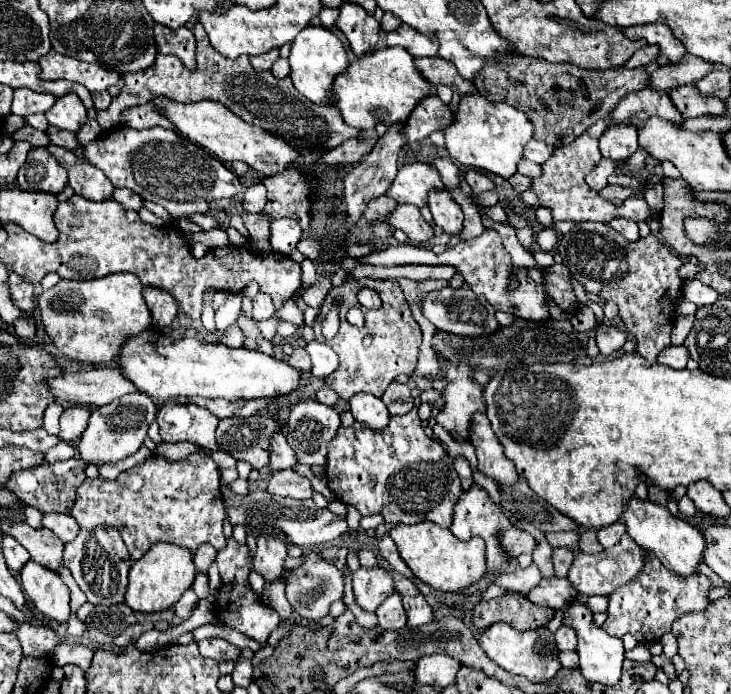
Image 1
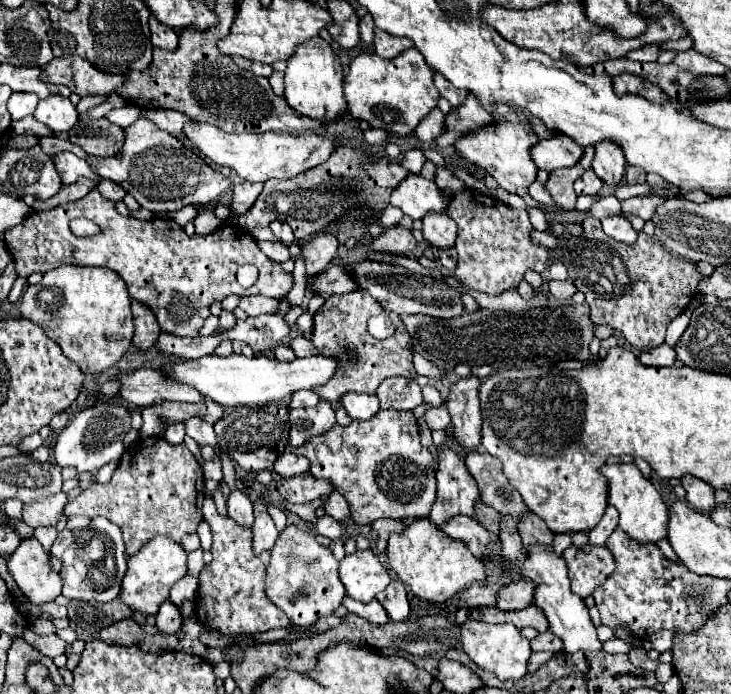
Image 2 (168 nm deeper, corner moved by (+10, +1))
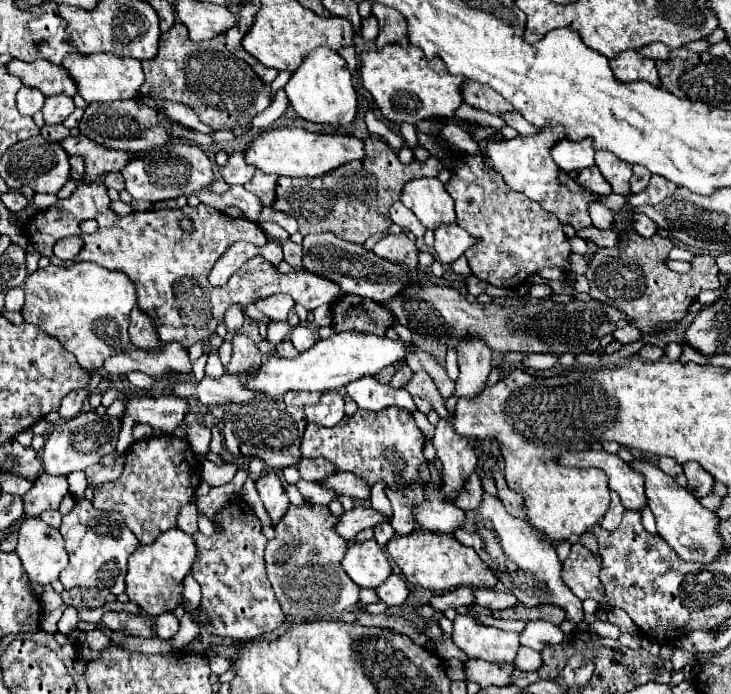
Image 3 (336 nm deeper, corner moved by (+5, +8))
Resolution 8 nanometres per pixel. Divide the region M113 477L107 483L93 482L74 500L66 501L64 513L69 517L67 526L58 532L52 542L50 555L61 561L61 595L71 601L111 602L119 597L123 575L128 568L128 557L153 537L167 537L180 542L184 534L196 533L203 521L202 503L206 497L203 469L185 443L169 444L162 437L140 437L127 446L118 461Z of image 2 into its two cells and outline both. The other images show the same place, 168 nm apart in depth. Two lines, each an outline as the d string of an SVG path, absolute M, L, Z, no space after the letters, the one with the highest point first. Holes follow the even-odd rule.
M140 437L131 446L127 446L118 461L113 477L107 483L93 482L92 486L82 490L74 500L66 501L64 513L68 517L105 517L117 524L122 532L125 552L128 557L139 552L139 549L153 537L167 537L180 542L184 534L196 533L203 521L202 503L206 497L203 469L185 443L169 444L162 437Z
M69 517L65 528L52 542L50 555L61 561L61 595L71 601L111 602L119 597L123 575L128 568L122 532L105 517Z

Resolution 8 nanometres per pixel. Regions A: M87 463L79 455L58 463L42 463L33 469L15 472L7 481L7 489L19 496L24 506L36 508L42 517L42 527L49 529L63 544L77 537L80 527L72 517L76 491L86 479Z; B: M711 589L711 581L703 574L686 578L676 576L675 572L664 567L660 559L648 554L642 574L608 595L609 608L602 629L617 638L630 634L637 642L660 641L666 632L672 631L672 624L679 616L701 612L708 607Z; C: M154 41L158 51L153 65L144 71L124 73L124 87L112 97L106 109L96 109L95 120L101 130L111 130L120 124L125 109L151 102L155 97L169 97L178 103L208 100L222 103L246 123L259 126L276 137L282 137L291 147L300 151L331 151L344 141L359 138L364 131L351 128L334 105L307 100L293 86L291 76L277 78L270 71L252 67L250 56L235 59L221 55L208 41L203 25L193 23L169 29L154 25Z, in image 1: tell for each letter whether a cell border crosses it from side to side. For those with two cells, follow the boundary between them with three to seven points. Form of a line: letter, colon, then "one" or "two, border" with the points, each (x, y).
A: two, border (43, 514), (46, 512), (71, 514)
B: one
C: two, border (192, 26), (195, 39), (196, 64), (194, 70), (186, 68), (174, 55), (158, 53)

